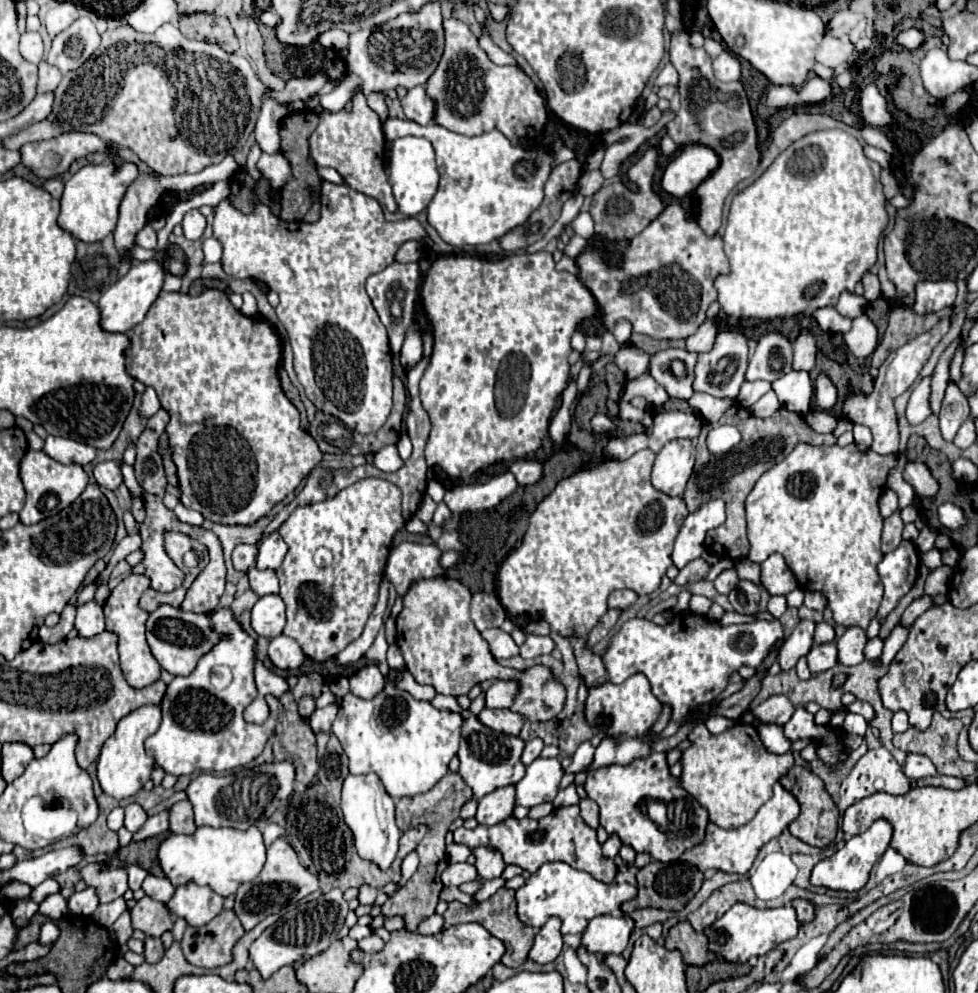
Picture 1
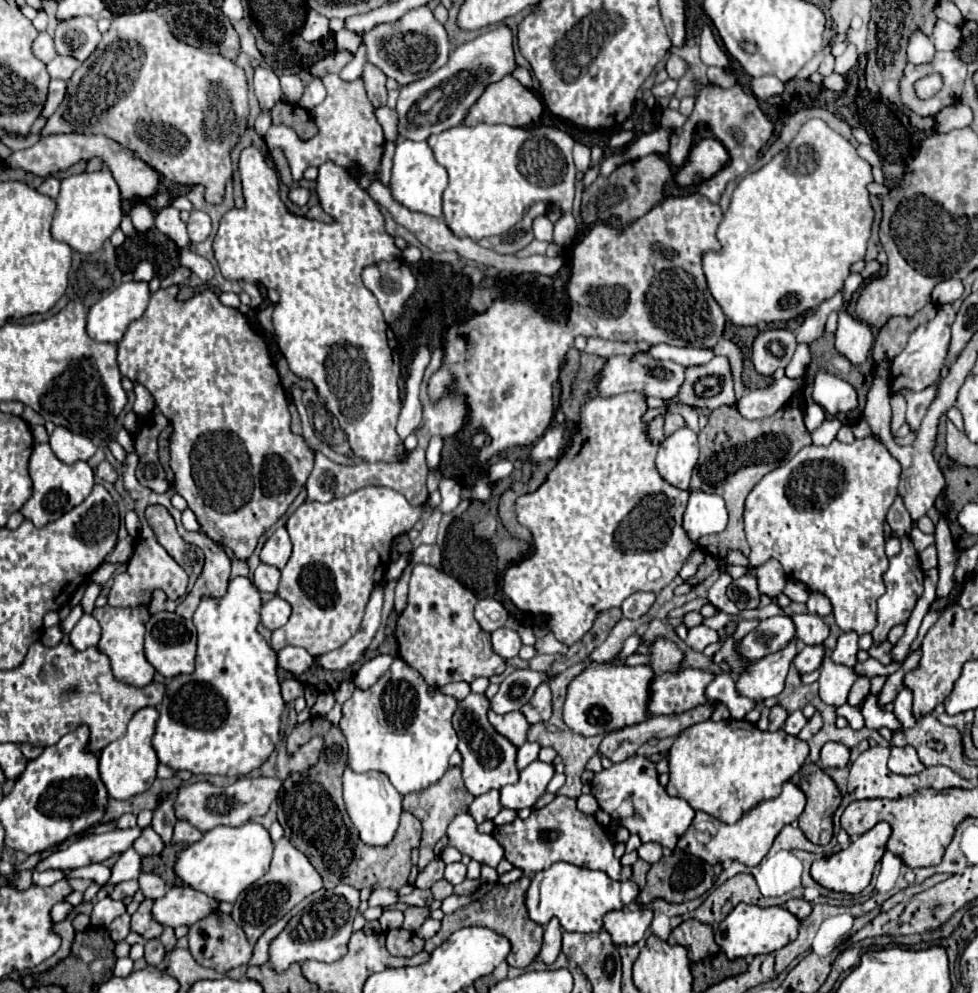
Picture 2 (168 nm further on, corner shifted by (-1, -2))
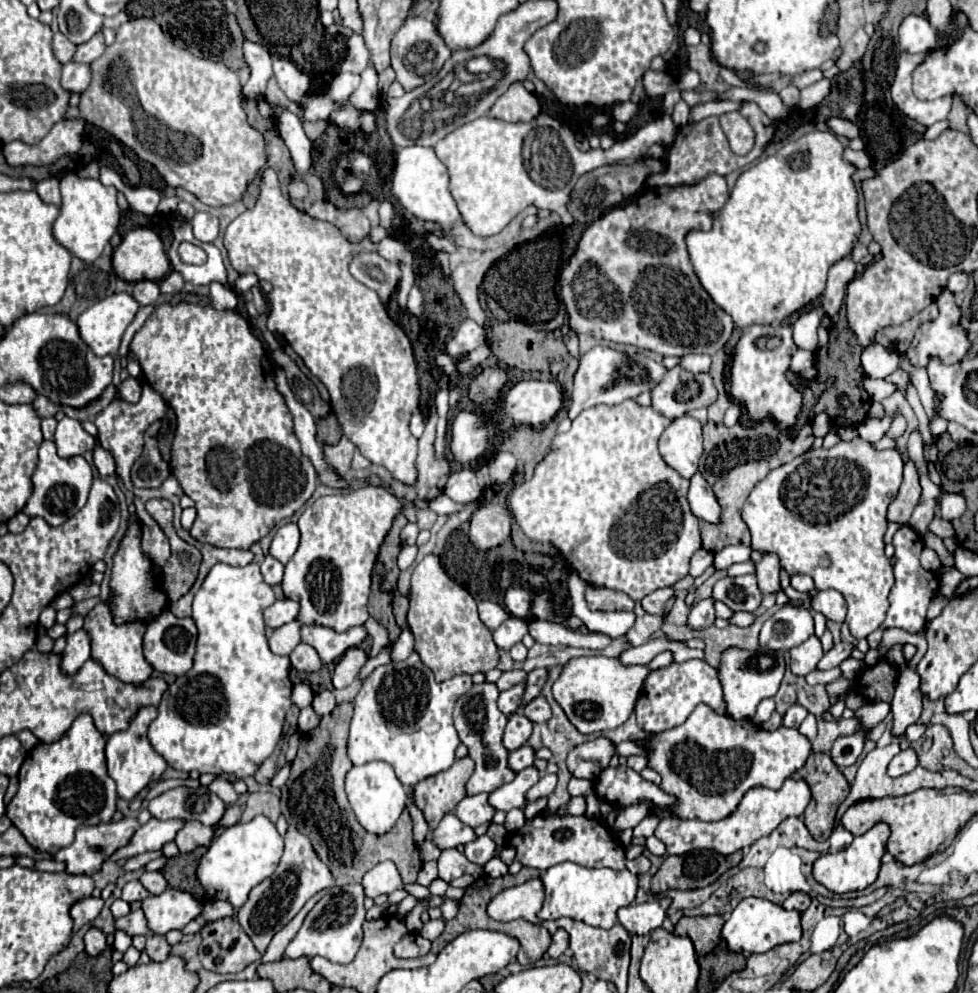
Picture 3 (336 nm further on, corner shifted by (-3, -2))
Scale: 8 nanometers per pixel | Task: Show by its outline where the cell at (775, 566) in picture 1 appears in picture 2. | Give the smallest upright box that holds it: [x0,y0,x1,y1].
[755,560,787,598]

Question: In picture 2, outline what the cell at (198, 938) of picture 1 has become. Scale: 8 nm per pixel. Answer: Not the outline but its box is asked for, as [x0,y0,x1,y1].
[187,912,253,972]

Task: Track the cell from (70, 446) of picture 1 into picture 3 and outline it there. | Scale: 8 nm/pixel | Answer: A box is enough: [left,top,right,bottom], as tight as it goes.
[55,416,95,458]

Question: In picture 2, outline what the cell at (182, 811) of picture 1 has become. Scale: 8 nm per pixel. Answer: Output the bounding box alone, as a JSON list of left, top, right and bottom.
[173,820,203,844]

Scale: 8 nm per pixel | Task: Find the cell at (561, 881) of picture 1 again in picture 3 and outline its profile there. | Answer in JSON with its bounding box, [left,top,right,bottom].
[539,862,639,928]

